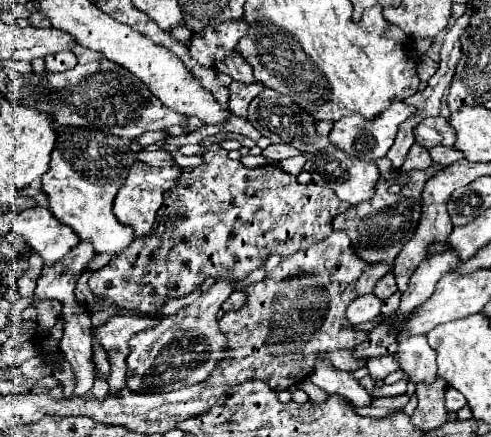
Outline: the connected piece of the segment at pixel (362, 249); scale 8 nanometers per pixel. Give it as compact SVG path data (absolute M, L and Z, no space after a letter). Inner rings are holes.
M431 165L427 171L409 171L399 173L397 179L379 179L375 187L375 195L357 205L347 209L345 213L337 215L333 219L335 231L345 231L353 243L353 249L357 257L361 257L365 263L387 263L393 265L397 251L413 237L413 231L419 221L419 205L421 205L421 191L429 177L433 177L439 171L439 167ZM393 191L393 193L391 193Z

